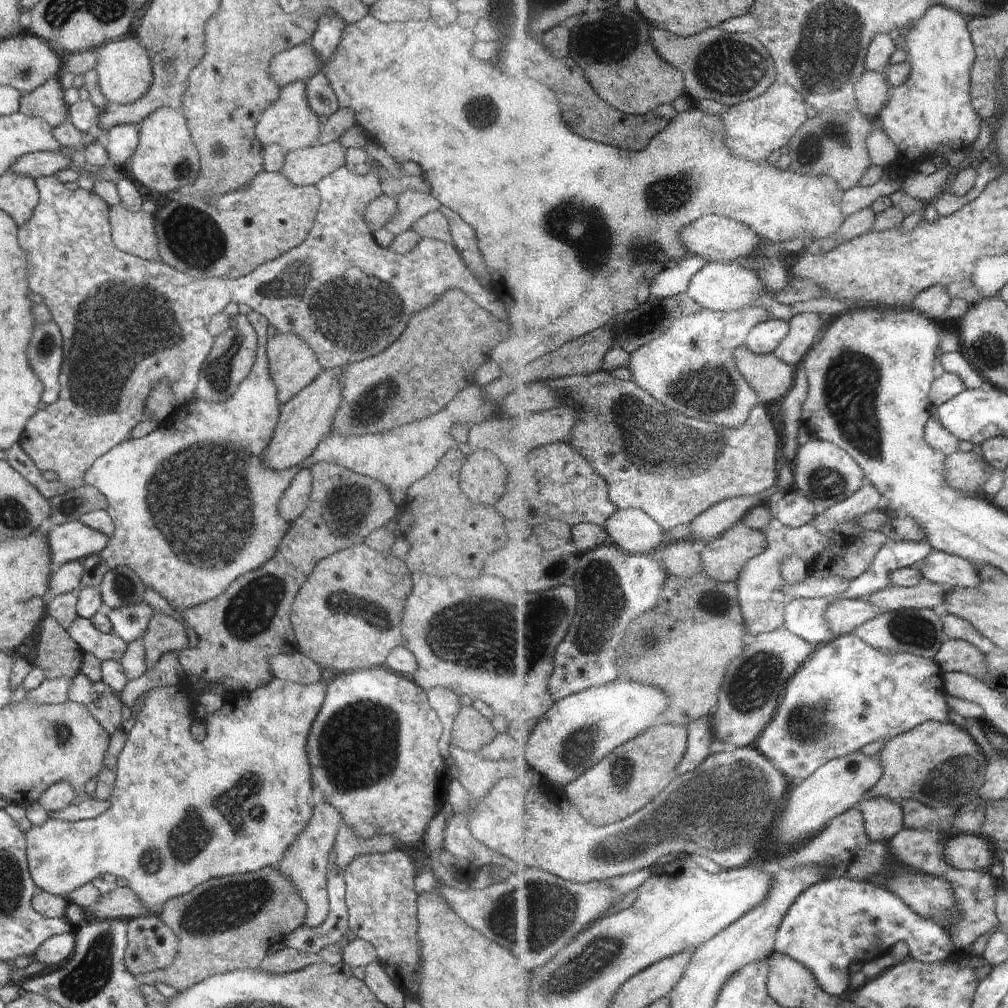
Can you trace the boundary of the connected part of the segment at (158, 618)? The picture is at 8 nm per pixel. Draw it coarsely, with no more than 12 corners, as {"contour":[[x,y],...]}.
{"contour":[[153,613],[140,639],[148,670],[166,652],[188,649],[185,626]]}

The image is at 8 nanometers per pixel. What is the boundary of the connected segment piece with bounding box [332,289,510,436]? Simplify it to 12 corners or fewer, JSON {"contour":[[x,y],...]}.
{"contour":[[450,289],[344,366],[333,430],[440,412],[510,326]]}

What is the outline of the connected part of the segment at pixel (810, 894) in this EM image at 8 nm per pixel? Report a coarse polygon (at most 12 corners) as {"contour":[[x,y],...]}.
{"contour":[[826,878],[804,892],[776,950],[830,994],[854,962],[909,942],[952,959],[950,932],[872,881]]}

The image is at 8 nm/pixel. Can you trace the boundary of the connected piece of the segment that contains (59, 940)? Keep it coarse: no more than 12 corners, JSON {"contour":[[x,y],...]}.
{"contour":[[75,933],[56,934],[34,960],[58,968],[76,950]]}

